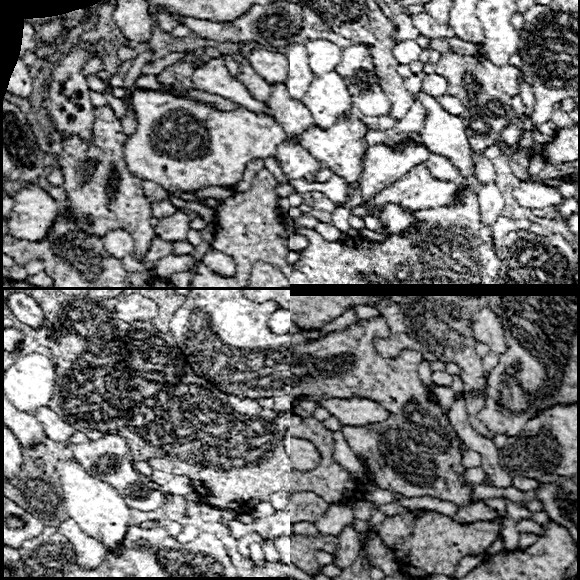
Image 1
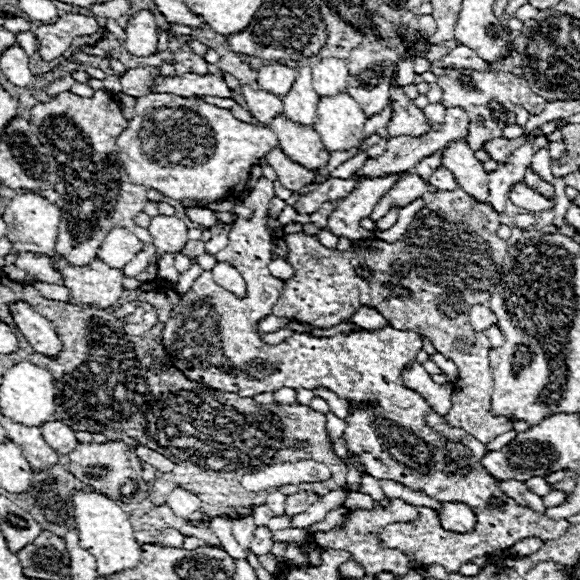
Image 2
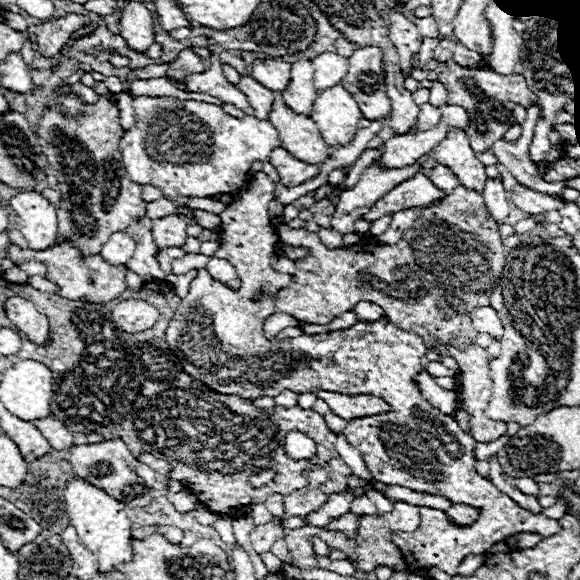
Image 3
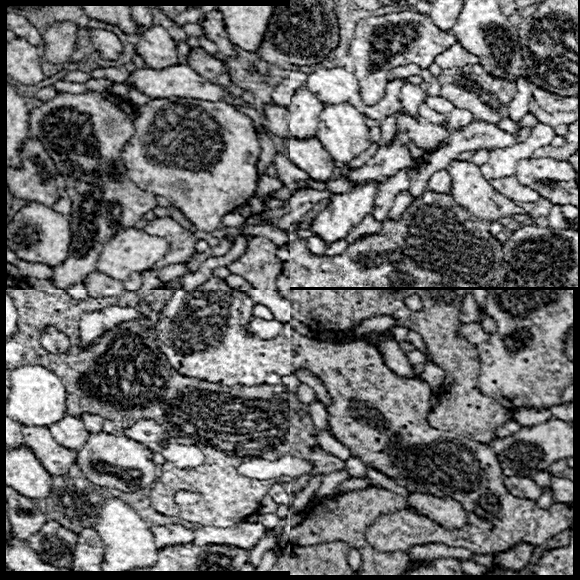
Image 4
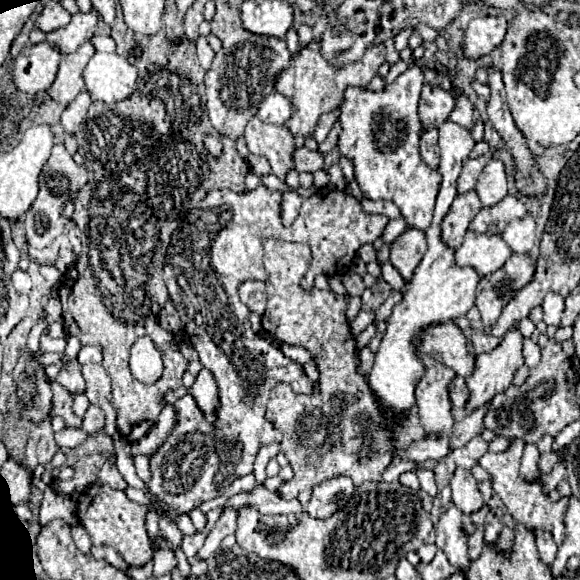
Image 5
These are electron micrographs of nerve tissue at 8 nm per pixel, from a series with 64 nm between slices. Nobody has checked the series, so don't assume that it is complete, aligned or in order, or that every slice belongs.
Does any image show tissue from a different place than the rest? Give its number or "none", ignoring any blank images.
none

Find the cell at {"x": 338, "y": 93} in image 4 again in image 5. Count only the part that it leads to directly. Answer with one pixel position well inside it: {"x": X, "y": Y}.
{"x": 520, "y": 237}

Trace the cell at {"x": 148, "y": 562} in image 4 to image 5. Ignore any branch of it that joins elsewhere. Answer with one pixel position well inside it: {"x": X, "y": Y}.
{"x": 15, "y": 187}

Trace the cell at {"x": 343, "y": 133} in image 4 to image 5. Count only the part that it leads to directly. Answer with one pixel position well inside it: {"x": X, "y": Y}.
{"x": 486, "y": 255}

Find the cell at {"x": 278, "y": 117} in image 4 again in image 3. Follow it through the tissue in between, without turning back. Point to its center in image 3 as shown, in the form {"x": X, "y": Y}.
{"x": 262, "y": 100}

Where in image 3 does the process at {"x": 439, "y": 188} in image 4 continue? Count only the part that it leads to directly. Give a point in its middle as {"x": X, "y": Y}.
{"x": 442, "y": 178}

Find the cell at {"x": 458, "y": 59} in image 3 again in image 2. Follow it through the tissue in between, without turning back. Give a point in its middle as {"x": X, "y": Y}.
{"x": 462, "y": 58}

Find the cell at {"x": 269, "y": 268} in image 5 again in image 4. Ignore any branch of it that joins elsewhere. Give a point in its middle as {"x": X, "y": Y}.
{"x": 423, "y": 254}

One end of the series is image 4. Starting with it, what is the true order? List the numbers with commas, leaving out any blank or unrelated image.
4, 2, 3, 1, 5

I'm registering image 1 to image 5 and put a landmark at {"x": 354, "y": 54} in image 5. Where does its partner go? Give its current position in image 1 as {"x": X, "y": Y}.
{"x": 96, "y": 141}

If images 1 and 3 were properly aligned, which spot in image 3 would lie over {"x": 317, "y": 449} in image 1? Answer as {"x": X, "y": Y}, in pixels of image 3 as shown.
{"x": 320, "y": 444}

